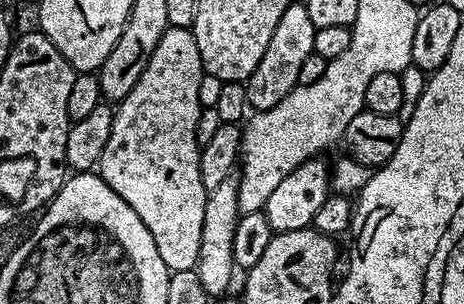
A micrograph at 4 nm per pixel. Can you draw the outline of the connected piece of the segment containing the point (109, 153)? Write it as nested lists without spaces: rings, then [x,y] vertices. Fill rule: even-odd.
[[[170,26],[163,32],[163,40],[155,44],[155,52],[151,52],[151,60],[147,60],[143,76],[135,80],[135,88],[131,88],[131,92],[127,92],[127,96],[116,103],[111,136],[107,140],[107,148],[103,148],[99,163],[101,179],[112,190],[119,192],[119,196],[123,196],[131,208],[135,208],[139,220],[147,224],[147,232],[151,232],[155,248],[159,248],[159,257],[171,272],[196,267],[203,236],[203,208],[207,191],[203,188],[199,172],[201,147],[197,144],[197,125],[203,109],[199,100],[202,73],[199,44],[195,44],[192,29]]]

